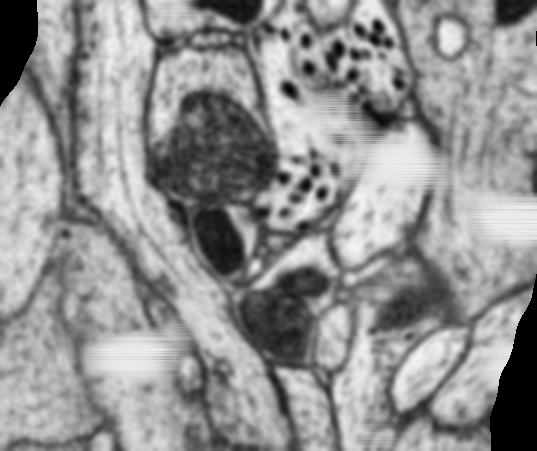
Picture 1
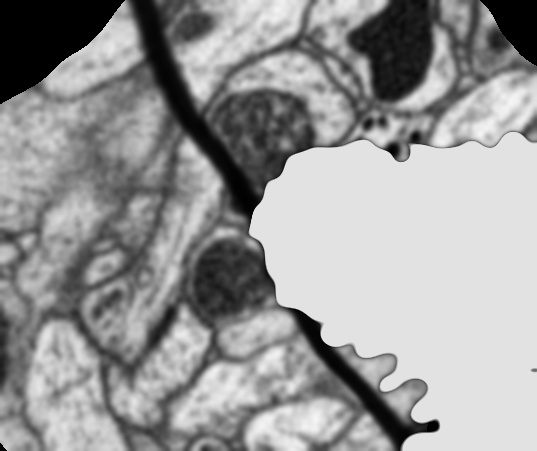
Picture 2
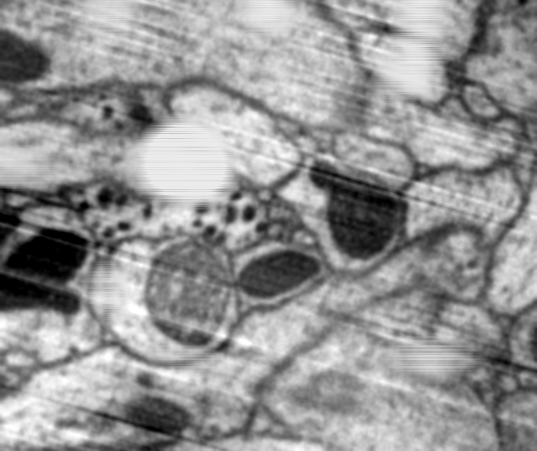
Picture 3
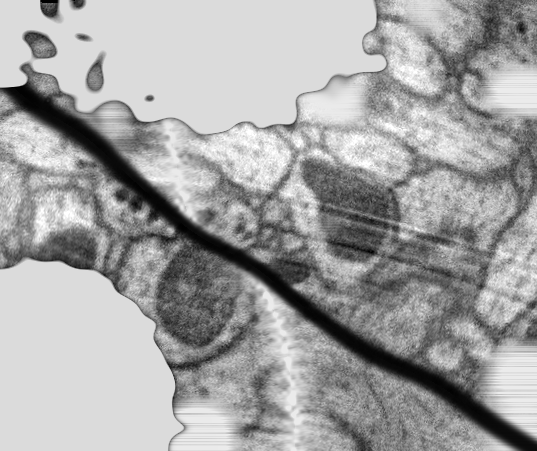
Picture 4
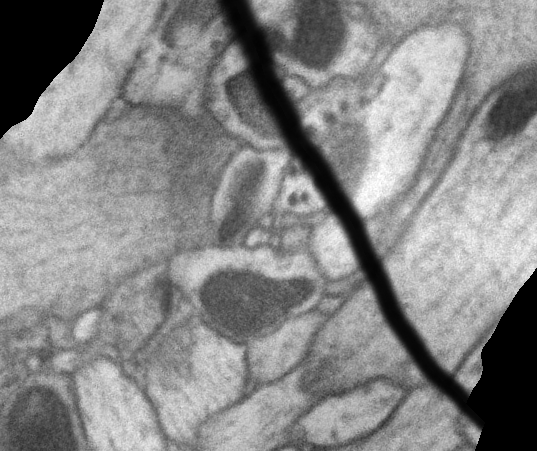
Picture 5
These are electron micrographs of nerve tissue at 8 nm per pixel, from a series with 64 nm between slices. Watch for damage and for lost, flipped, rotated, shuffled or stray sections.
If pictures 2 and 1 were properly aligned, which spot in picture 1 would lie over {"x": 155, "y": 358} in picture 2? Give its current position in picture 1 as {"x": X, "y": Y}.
{"x": 293, "y": 420}

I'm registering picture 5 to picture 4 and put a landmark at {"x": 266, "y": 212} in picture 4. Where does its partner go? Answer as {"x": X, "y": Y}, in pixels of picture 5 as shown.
{"x": 301, "y": 226}

